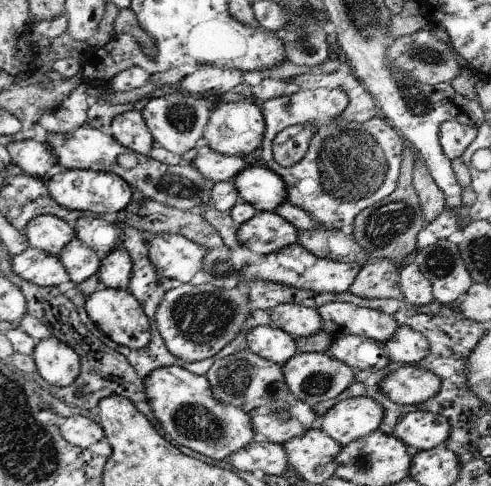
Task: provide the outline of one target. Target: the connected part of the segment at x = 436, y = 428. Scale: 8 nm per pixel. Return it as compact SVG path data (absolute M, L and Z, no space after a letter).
M420 407L398 421L392 435L400 439L411 451L425 451L445 444L449 434L450 426L444 415Z

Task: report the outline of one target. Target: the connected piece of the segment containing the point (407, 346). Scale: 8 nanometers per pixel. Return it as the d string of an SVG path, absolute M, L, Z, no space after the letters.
M406 325L399 326L394 336L383 345L389 360L397 362L400 365L416 365L417 362L420 362L429 353L427 338L421 332Z

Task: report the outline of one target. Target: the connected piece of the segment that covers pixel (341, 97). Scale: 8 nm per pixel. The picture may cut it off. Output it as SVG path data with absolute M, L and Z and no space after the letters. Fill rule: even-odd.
M326 87L300 89L292 95L282 95L260 103L265 133L256 157L266 162L266 166L282 178L287 201L305 210L328 234L339 232L342 226L350 226L362 209L376 205L394 192L400 176L403 147L406 144L399 132L380 113L363 123L340 121L339 114L343 113L348 103L348 95L343 90ZM292 125L318 125L319 129L311 138L305 157L298 164L284 168L274 160L272 145L274 137L282 129Z

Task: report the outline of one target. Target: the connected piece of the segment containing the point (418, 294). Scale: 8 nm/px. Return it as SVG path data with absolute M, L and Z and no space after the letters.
M411 258L404 264L400 265L399 271L399 287L404 294L404 301L412 305L427 305L434 300L433 298L433 286L431 282L422 274L419 266L412 262Z

